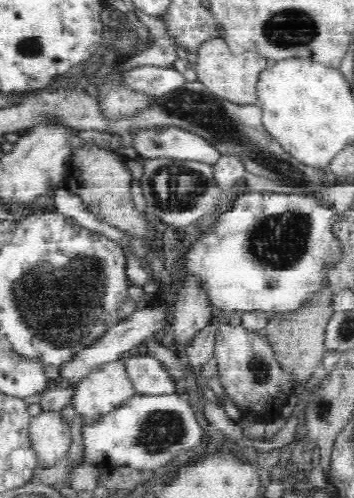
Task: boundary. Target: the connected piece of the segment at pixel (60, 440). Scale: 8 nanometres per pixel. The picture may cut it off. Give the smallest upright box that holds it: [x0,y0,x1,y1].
[28,412,71,467]

